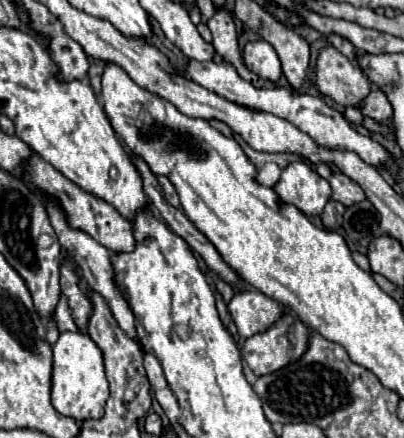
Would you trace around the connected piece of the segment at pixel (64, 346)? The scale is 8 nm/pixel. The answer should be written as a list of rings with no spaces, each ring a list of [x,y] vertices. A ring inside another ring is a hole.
[[[63,332],[53,346],[53,390],[51,400],[59,414],[79,422],[101,418],[109,398],[109,382],[103,366],[103,352],[87,332]]]

